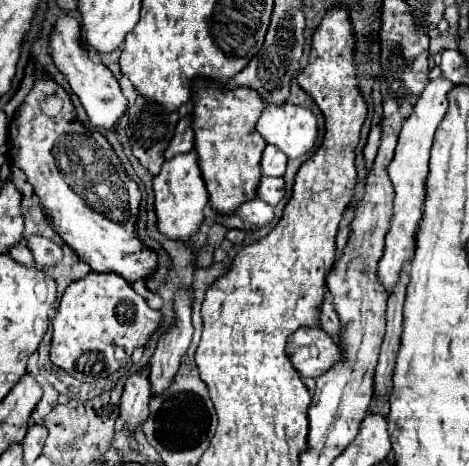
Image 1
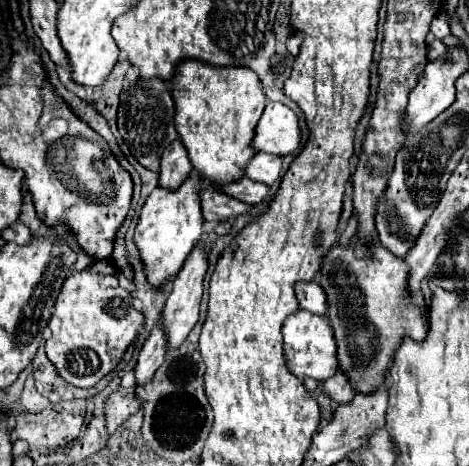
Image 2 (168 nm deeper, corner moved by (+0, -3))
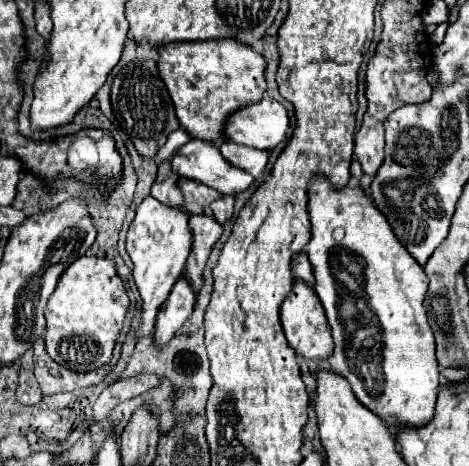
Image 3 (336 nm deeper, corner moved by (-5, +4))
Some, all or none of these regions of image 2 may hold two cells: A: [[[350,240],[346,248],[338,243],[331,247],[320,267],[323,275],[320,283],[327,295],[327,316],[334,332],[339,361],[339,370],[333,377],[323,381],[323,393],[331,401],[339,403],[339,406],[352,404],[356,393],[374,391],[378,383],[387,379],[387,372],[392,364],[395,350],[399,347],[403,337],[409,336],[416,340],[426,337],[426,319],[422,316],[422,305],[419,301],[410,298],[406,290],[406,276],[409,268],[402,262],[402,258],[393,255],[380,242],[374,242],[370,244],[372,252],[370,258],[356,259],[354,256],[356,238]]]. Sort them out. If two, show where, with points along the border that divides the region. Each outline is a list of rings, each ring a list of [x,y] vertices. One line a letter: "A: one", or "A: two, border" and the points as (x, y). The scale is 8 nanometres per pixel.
A: two, border (339, 369), (347, 376), (353, 386), (352, 388), (356, 392)

